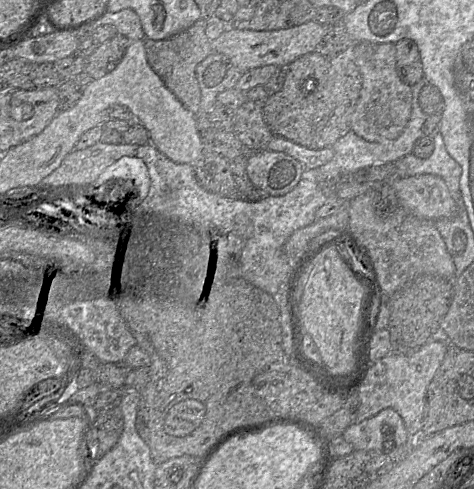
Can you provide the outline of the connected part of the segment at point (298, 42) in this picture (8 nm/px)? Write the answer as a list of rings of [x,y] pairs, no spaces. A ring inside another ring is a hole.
[[[315,20],[271,31],[247,30],[237,26],[228,26],[218,38],[212,41],[212,52],[226,56],[242,72],[263,66],[276,66],[284,69],[299,57],[314,52],[326,32],[327,27]]]

